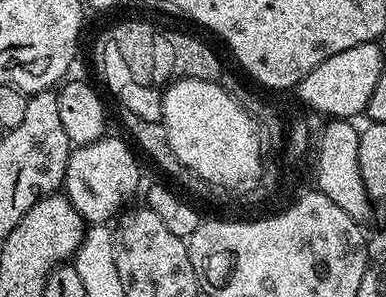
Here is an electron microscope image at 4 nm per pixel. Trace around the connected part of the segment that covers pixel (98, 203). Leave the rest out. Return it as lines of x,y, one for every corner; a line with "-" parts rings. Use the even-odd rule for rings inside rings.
109,137
77,146
69,154
67,173
64,176
65,195
85,222
92,225
109,222
128,203
126,201
135,191
140,179
133,148
126,141
125,144
120,139

